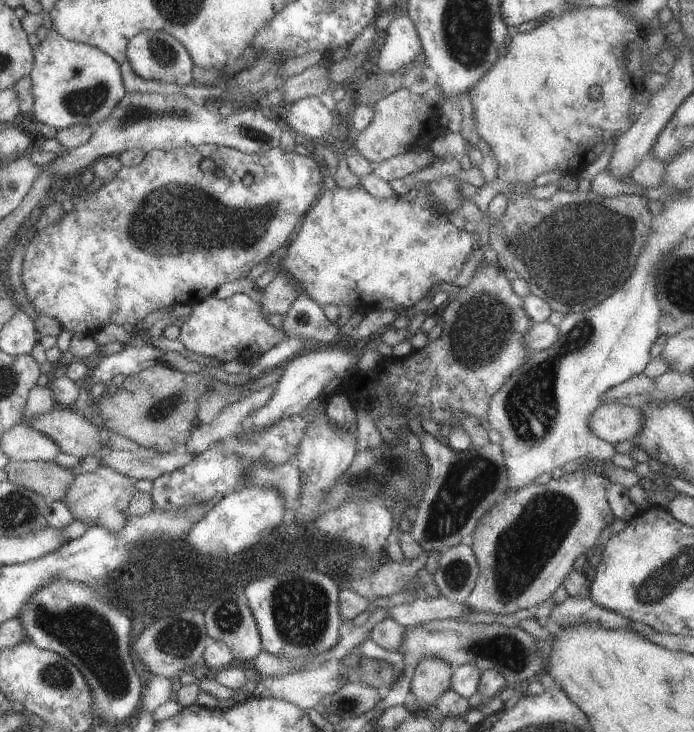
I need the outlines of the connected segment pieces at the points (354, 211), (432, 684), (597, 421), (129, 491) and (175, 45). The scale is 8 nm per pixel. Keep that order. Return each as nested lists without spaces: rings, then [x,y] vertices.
[[[323,188],[321,190],[321,196],[315,200],[315,204],[305,212],[305,216],[301,218],[299,226],[297,226],[297,234],[295,238],[291,238],[289,242],[289,248],[287,248],[287,254],[283,258],[283,266],[281,272],[285,272],[287,276],[291,276],[295,280],[295,284],[299,286],[301,292],[305,292],[305,296],[309,296],[315,304],[319,304],[321,308],[325,304],[333,304],[333,306],[339,306],[339,304],[351,304],[353,306],[353,312],[363,316],[363,314],[373,314],[375,310],[381,310],[381,312],[393,312],[397,306],[409,310],[417,300],[421,300],[429,288],[437,282],[437,280],[445,280],[447,284],[451,280],[457,278],[459,272],[463,272],[465,268],[465,262],[469,260],[471,252],[477,248],[477,234],[469,234],[469,232],[461,232],[461,230],[455,230],[453,224],[449,222],[443,222],[435,216],[435,212],[425,204],[425,196],[423,192],[417,192],[417,198],[413,198],[411,202],[403,200],[403,198],[393,198],[393,200],[377,200],[375,196],[367,194],[363,188],[351,188],[351,190],[345,190],[345,188]]]
[[[429,658],[411,668],[411,686],[409,692],[415,698],[415,706],[411,708],[417,714],[425,714],[429,706],[435,706],[441,694],[451,688],[453,668],[439,658]]]
[[[601,404],[595,412],[591,412],[587,426],[595,438],[613,446],[623,440],[631,442],[641,430],[641,412],[621,404]]]
[[[99,466],[93,472],[85,472],[85,474],[75,476],[75,480],[69,484],[69,488],[65,492],[65,498],[61,502],[69,508],[73,518],[79,518],[79,520],[87,522],[89,526],[93,526],[103,510],[115,508],[117,512],[123,512],[131,504],[133,494],[137,494],[135,478],[131,478],[123,472],[117,472],[115,468]]]
[[[143,30],[137,36],[133,36],[127,42],[127,60],[135,74],[145,80],[161,80],[161,82],[171,82],[177,86],[191,84],[193,82],[193,66],[195,62],[191,60],[191,54],[183,48],[183,44],[167,34],[167,32],[157,32],[157,30]]]

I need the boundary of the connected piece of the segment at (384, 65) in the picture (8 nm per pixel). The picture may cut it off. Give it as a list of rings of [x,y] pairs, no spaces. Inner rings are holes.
[[[401,14],[387,26],[385,36],[377,44],[373,62],[379,68],[379,72],[389,74],[417,60],[419,54],[421,54],[421,42],[417,38],[415,24],[407,18],[407,14]]]

